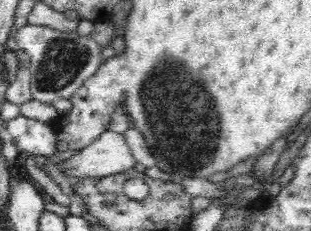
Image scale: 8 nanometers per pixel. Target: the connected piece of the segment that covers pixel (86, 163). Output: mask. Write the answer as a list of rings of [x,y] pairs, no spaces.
[[[105,130],[97,139],[57,165],[69,178],[103,178],[123,173],[135,165],[122,134]]]

